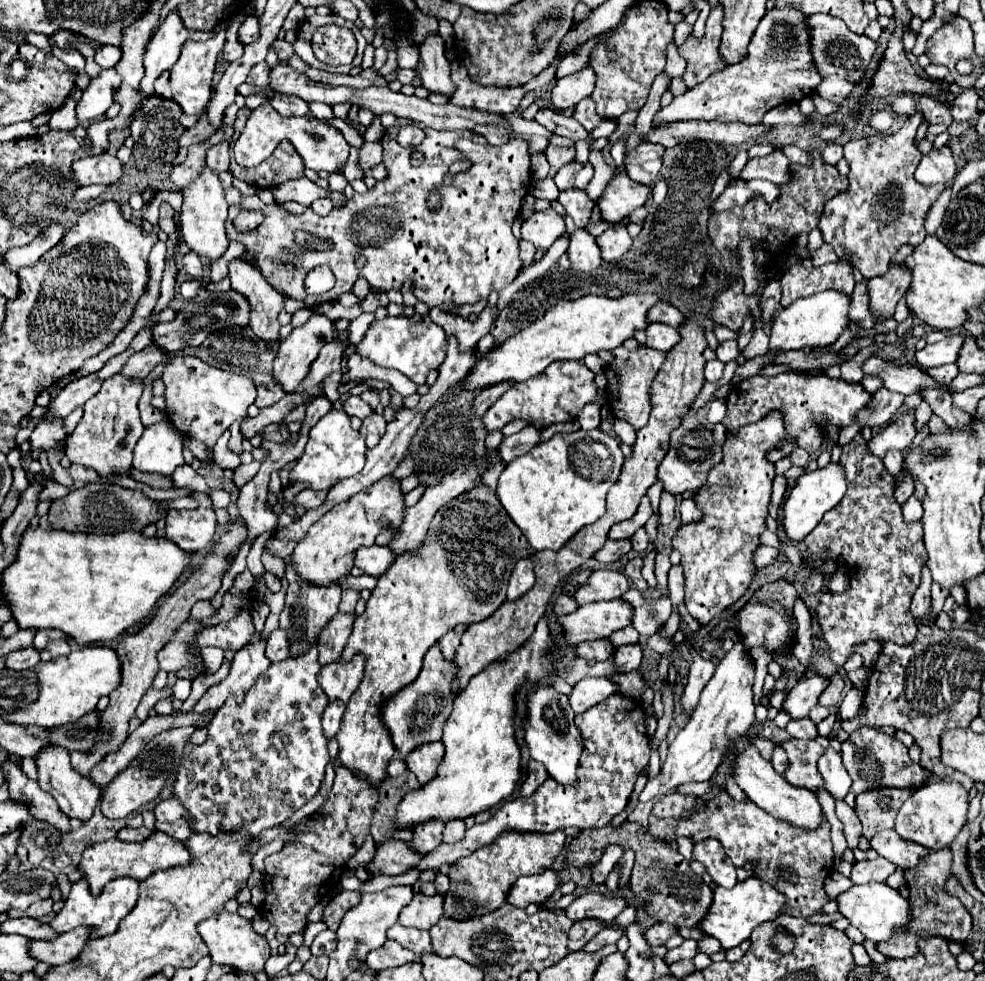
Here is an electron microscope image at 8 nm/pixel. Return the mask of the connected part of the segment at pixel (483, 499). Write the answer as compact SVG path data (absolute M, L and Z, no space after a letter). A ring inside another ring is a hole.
M481 486L453 498L453 502L439 510L419 556L403 554L381 574L365 612L355 618L353 632L341 654L341 660L351 660L357 652L367 656L363 680L345 708L341 730L337 732L339 760L347 770L353 774L361 772L373 788L381 786L389 760L395 754L391 736L381 722L381 704L419 676L425 652L447 630L491 616L505 602L507 580L515 562L531 554L529 542L515 528L497 494ZM433 530L439 530L441 542L437 542ZM445 548L451 554L455 574L449 570Z

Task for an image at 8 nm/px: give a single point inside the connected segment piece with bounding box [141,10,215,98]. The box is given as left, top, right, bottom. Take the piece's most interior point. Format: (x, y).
(162, 52)

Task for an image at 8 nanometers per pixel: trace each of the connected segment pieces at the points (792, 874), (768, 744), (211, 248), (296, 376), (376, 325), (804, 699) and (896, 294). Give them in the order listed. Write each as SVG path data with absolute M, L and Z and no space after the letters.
M721 792L717 798L705 802L695 814L679 820L677 836L693 836L695 842L717 838L735 866L755 860L755 876L773 884L787 896L785 914L789 916L809 918L813 914L823 914L823 906L829 902L829 896L823 890L825 878L833 872L833 850L827 826L813 832L803 830L771 818L753 802L735 802L727 792Z
M759 736L759 738L755 738L755 740L753 740L753 746L761 752L761 756L763 756L765 760L769 760L769 762L771 762L771 756L773 756L773 750L775 750L775 746L777 746L777 744L773 744L771 740L767 740L767 738L761 738L761 736Z
M205 168L203 174L183 190L183 208L181 208L183 238L193 252L197 252L199 256L203 256L209 262L219 260L229 246L227 232L225 232L227 208L229 206L225 202L225 190L221 188L219 178L209 168Z
M313 314L305 326L295 328L285 340L281 340L273 376L285 392L293 392L307 376L313 358L321 352L325 342L333 340L333 322L323 314Z
M415 314L415 316L385 316L383 320L373 320L369 326L365 338L357 344L357 352L377 366L383 368L395 368L409 376L419 386L425 384L425 378L431 370L439 370L441 362L445 360L445 330L435 324L427 322L427 316Z
M813 676L809 680L797 682L785 702L783 702L783 710L791 714L791 718L805 718L809 716L809 710L817 704L817 698L821 696L821 692L829 686L829 678L827 676Z
M899 262L891 264L887 274L869 280L869 308L873 310L873 318L891 318L899 298L909 288L909 268Z

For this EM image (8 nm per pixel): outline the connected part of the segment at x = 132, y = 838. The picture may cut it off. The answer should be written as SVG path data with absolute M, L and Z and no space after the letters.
M139 826L139 828L121 828L119 834L117 834L117 838L123 840L123 842L141 842L149 834L151 834L151 830L145 828L145 826Z

